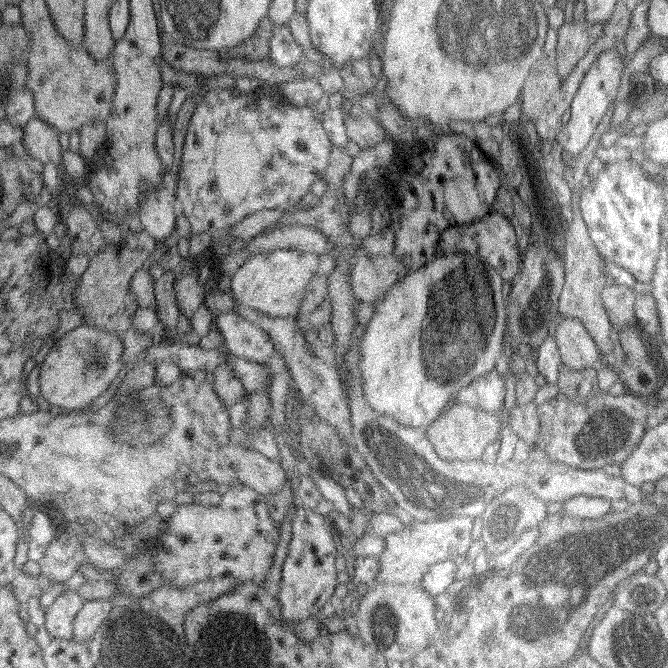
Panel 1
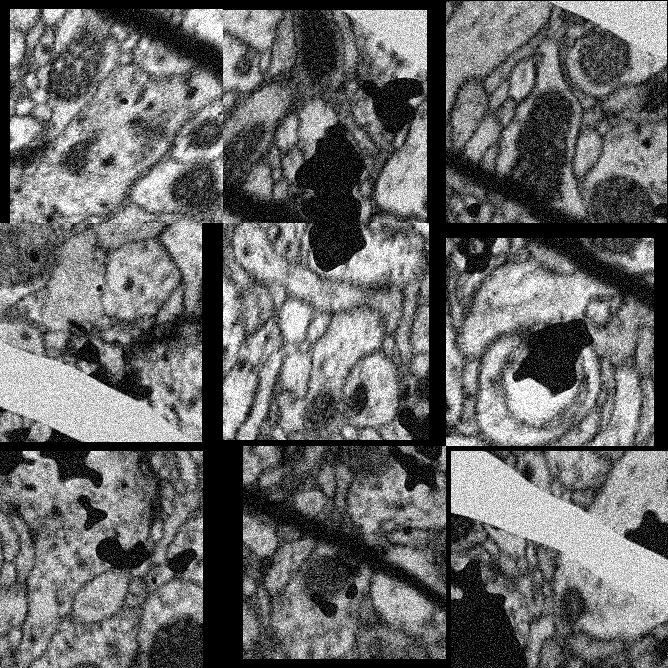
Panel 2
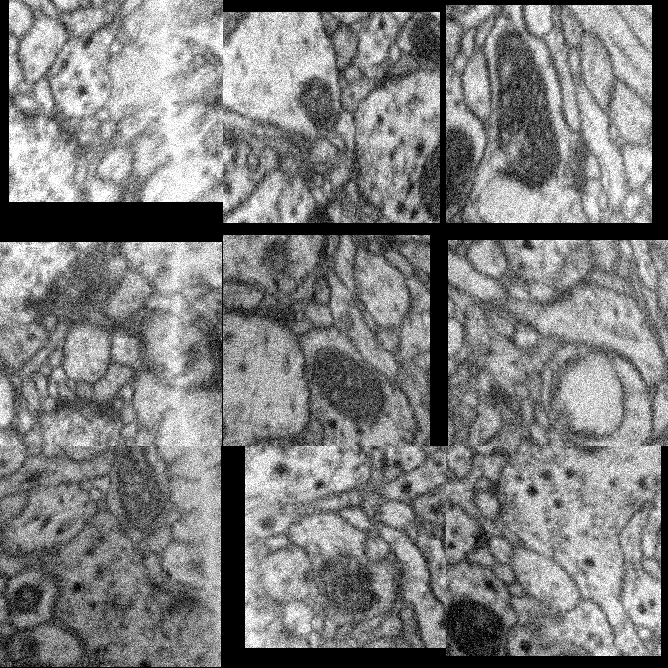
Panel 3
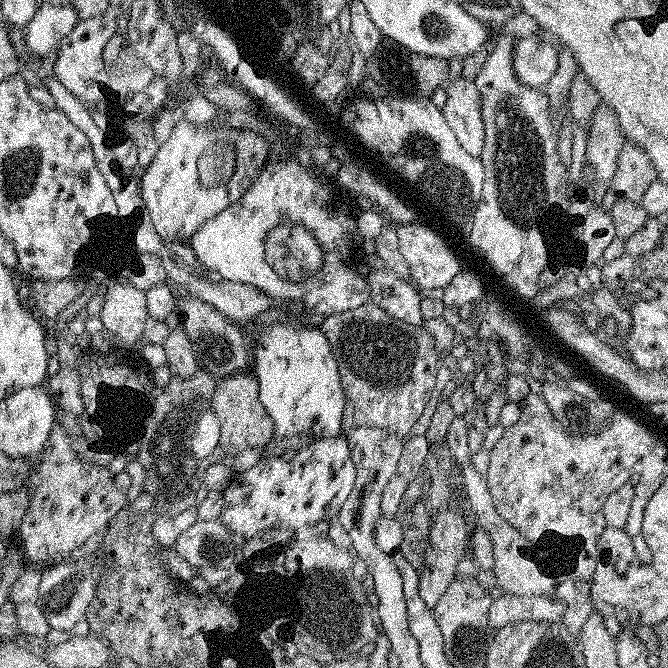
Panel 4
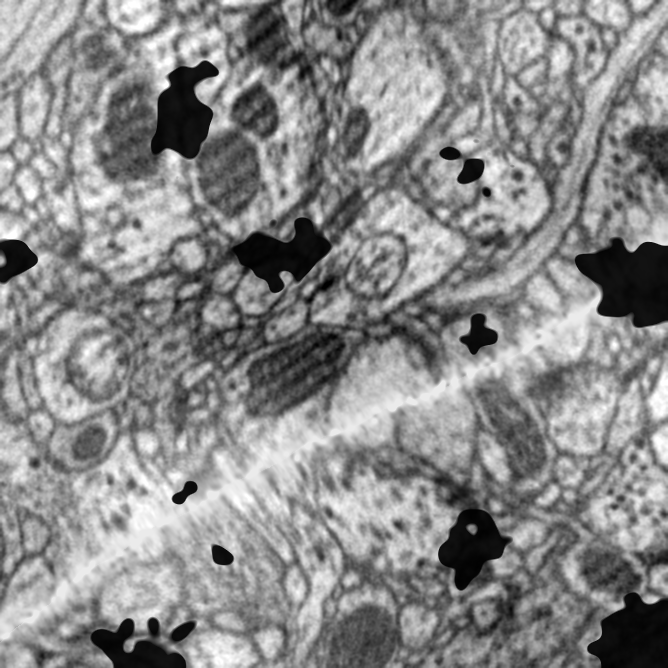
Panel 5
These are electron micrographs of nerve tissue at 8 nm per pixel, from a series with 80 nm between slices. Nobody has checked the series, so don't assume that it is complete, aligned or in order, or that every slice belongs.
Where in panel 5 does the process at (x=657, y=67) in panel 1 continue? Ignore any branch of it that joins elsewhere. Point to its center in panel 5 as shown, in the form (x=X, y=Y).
(x=610, y=11)

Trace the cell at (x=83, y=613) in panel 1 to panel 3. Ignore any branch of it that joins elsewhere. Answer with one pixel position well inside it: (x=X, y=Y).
(x=545, y=580)

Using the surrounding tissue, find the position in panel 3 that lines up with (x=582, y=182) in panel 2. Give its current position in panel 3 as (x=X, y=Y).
(x=479, y=135)

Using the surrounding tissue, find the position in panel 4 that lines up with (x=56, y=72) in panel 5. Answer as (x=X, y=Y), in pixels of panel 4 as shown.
(x=594, y=131)

